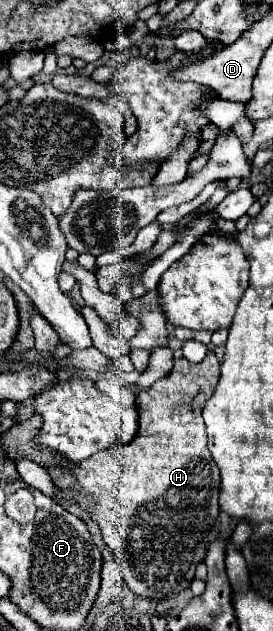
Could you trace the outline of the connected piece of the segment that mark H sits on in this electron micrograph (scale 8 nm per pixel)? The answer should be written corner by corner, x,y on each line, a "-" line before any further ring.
207,353
207,357
197,365
189,363
185,357
175,359
171,375
167,375
167,379
161,379
147,391
137,391
135,385
131,385
133,393
137,395
139,411
139,429
135,439
123,445
121,451
113,451
109,447
77,463
71,473
79,479
79,489
63,489
67,493
73,493
79,507
83,507
85,511
87,495
97,501
97,511
91,513
91,517
101,527
107,547
117,555
117,563
121,565
121,573
127,585
139,595
163,597
189,589
189,583
195,577
195,567
205,557
207,537
221,513
221,477
207,449
207,433
201,409
203,403
213,395
217,381
219,361
215,353

